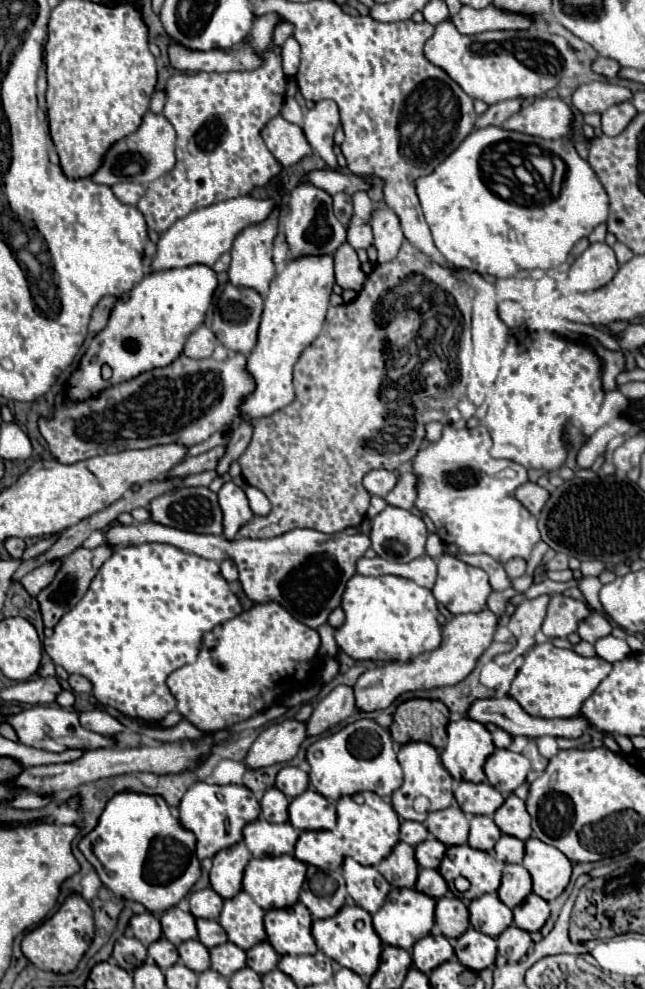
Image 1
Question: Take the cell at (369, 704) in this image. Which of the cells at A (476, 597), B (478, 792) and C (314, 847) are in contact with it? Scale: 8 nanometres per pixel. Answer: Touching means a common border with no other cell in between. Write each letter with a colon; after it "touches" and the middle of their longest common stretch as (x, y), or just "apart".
A: touches (468, 612)
B: apart
C: apart

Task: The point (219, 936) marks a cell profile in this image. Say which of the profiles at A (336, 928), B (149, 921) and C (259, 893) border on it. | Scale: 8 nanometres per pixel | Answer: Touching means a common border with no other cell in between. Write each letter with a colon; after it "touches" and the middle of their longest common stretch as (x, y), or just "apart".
A: apart
B: apart
C: apart

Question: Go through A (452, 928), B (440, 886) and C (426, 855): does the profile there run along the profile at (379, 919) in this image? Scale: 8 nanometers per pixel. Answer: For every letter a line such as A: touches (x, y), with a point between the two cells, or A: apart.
A: touches (433, 914)
B: touches (424, 893)
C: apart

